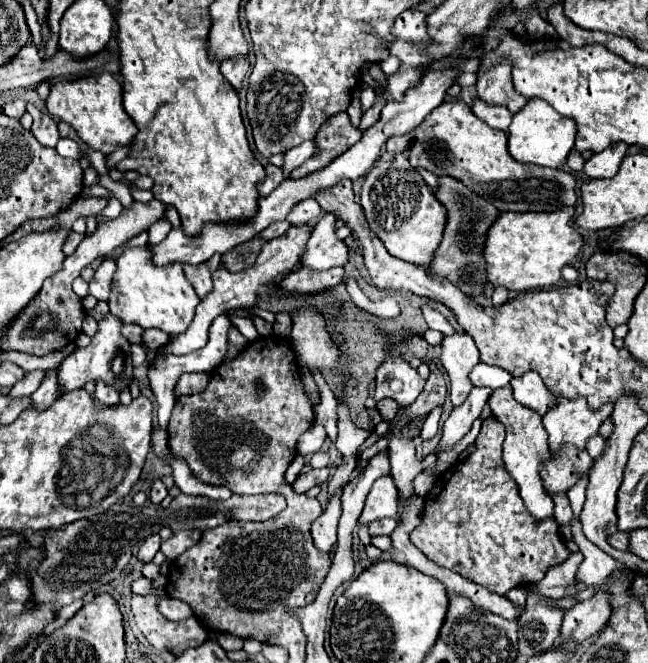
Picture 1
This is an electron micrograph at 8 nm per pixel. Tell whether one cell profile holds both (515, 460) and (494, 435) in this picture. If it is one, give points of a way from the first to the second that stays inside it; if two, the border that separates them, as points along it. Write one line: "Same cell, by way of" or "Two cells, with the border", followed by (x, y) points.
Two cells, with the border (495, 419), (498, 419), (501, 425), (504, 425), (503, 461), (506, 470), (514, 477), (518, 485), (520, 496), (526, 508), (538, 520), (554, 515)

